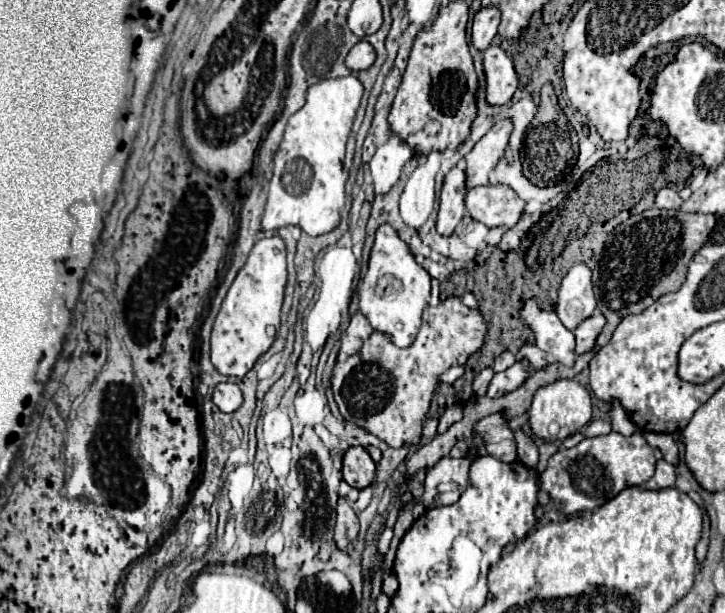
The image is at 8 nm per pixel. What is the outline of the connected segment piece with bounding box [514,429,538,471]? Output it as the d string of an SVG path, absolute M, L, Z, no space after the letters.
M520 429L514 431L516 433L516 445L518 445L518 459L536 471L536 465L538 465L538 447L534 445L534 441L530 437L526 437Z

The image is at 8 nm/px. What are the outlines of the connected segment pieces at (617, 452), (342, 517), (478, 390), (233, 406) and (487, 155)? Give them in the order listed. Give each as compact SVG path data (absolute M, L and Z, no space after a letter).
M616 431L604 437L586 437L572 449L560 447L550 459L544 473L540 473L540 489L550 495L550 499L560 505L564 515L576 515L580 511L596 509L608 499L616 497L620 491L642 485L654 475L656 457L654 449L646 443L642 431L624 437Z
M340 499L340 503L338 503L338 519L336 519L336 527L334 527L336 547L346 551L348 543L356 541L358 531L360 531L358 515L354 513L354 509L348 505L346 499Z
M492 367L482 369L482 371L476 375L476 379L474 379L474 393L476 393L476 395L486 395L486 387L488 387L488 383L492 381L492 377L494 377L494 369L492 369Z
M218 383L214 389L214 403L222 413L234 413L242 405L242 391L236 383Z
M498 121L476 145L474 149L464 157L466 163L466 187L476 185L488 185L488 175L504 155L504 147L510 137L512 123L510 121Z

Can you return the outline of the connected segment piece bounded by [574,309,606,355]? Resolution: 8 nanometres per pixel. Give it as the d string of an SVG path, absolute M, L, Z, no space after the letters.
M596 309L596 313L594 313L592 317L588 317L586 321L582 321L582 323L576 327L574 335L576 335L576 353L578 353L578 355L580 355L580 353L588 353L588 351L594 349L596 337L600 335L604 323L606 323L604 315Z

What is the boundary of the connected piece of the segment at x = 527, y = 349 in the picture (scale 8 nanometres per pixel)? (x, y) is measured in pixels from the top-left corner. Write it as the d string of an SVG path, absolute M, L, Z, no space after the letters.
M524 345L518 353L516 353L516 361L526 359L530 363L530 369L544 369L544 365L548 365L546 355L536 347L536 345Z

